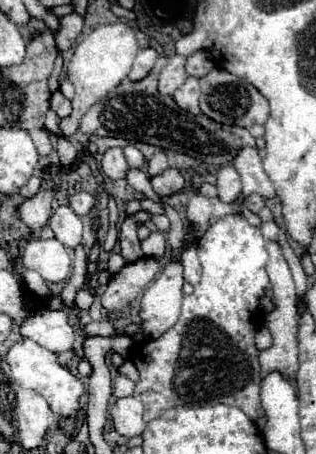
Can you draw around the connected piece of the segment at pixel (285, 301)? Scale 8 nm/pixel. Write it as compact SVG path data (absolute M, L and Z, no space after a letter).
M266 243L266 249L270 253L268 259L268 275L272 281L272 293L274 293L274 311L266 315L266 327L272 331L274 337L274 345L266 351L260 351L260 367L264 373L270 371L280 371L286 377L296 377L298 371L298 339L296 339L296 327L298 327L298 307L296 307L296 291L294 291L294 281L292 281L292 273L288 269L288 263L280 251L280 247L276 243Z

